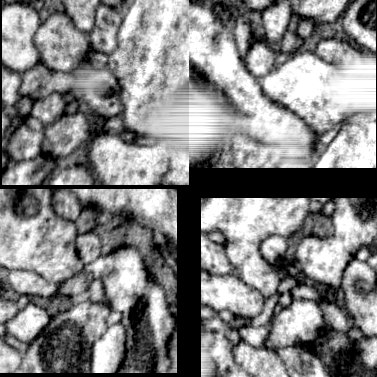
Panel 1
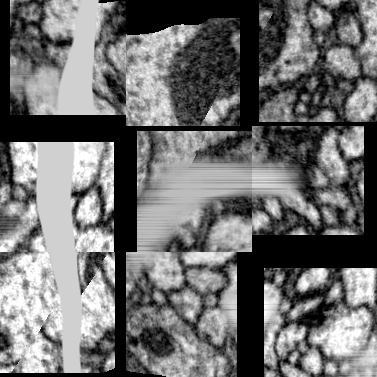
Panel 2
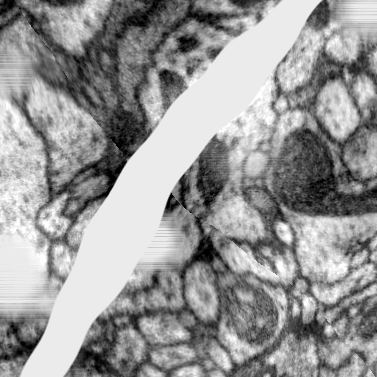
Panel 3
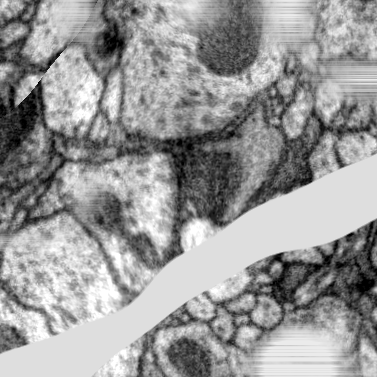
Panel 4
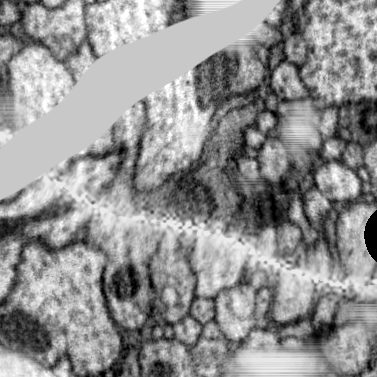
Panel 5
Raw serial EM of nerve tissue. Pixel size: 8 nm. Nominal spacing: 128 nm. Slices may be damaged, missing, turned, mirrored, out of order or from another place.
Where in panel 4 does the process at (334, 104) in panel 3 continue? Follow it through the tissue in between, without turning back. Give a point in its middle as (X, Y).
(355, 149)

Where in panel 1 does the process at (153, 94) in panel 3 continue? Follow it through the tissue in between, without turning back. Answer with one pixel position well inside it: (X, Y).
(359, 203)

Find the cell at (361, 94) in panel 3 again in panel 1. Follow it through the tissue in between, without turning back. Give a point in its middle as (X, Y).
(5, 310)

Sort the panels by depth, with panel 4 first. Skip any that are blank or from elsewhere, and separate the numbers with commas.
4, 2, 5, 1, 3

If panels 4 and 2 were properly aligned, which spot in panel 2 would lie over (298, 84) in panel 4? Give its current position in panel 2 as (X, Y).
(330, 97)

